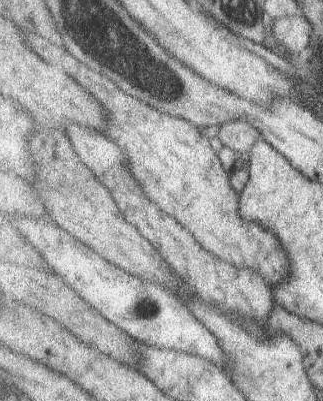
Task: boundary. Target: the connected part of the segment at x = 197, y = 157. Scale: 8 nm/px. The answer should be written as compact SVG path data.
M82 61L80 67L74 65L72 69L74 77L78 77L78 81L110 111L112 125L106 135L126 149L128 167L144 185L146 193L164 207L164 211L182 221L206 249L230 263L238 263L242 269L258 267L258 271L266 271L272 289L280 289L278 283L290 273L290 259L286 259L282 243L278 243L276 235L270 235L268 227L248 221L240 213L242 194L234 187L233 175L228 175L219 151L212 147L212 141L202 133L202 129L186 118L172 117L156 107L148 109L148 103L120 89L120 85L110 77L86 69Z

